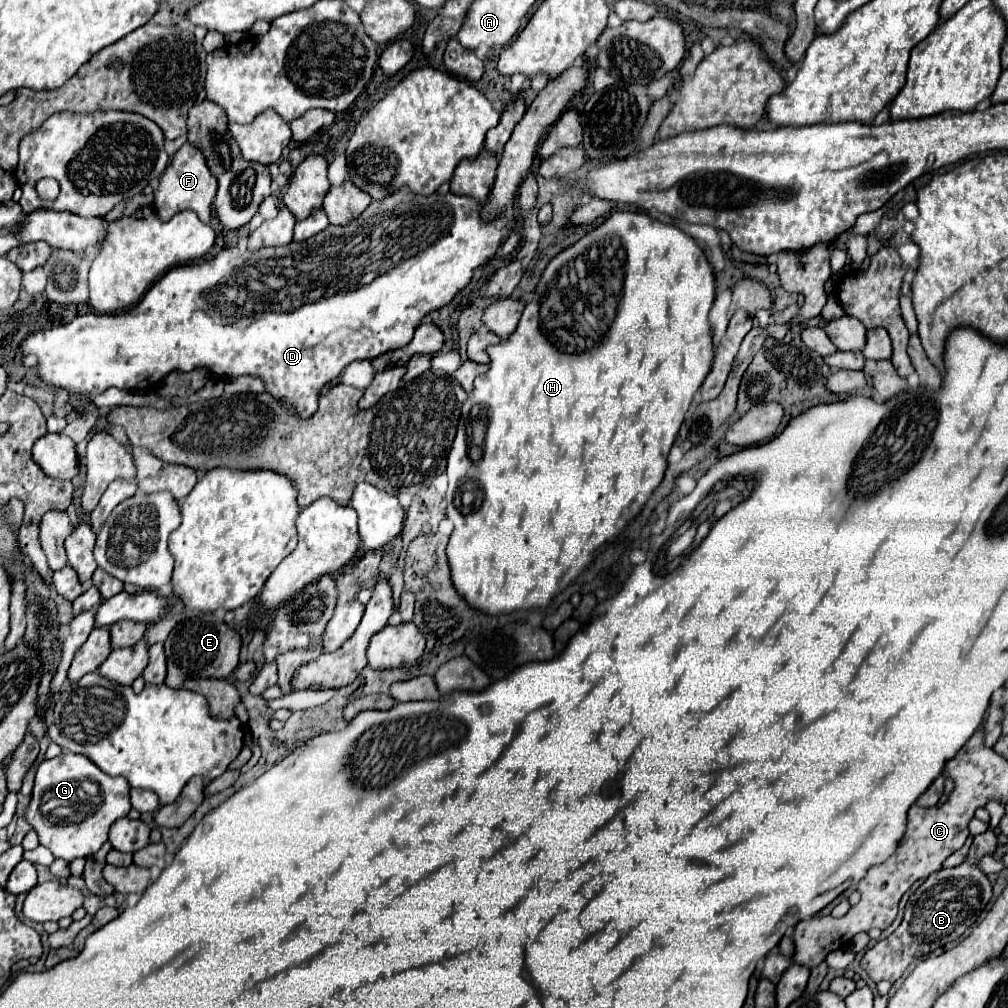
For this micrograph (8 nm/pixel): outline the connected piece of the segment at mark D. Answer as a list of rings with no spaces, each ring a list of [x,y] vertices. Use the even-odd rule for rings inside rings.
[[[407,189],[397,191],[393,195],[389,195],[385,201],[373,201],[365,213],[361,213],[355,221],[351,221],[345,227],[333,227],[329,225],[327,231],[321,231],[319,235],[303,241],[303,243],[295,243],[291,241],[289,245],[283,247],[265,247],[259,251],[245,251],[241,253],[239,249],[227,249],[221,251],[217,257],[213,257],[211,261],[201,261],[201,263],[193,263],[193,265],[181,265],[181,267],[173,267],[171,271],[167,271],[167,275],[163,275],[149,291],[147,295],[141,299],[141,303],[137,307],[133,307],[127,313],[121,315],[77,315],[73,321],[65,323],[65,325],[55,325],[49,329],[39,329],[35,333],[29,333],[23,343],[21,343],[21,353],[25,357],[33,355],[37,359],[35,371],[37,377],[53,389],[65,389],[69,393],[79,393],[81,397],[89,397],[91,393],[103,393],[109,387],[117,387],[123,391],[131,391],[131,389],[155,389],[159,385],[159,381],[171,373],[173,369],[179,371],[191,371],[197,367],[205,367],[209,369],[213,375],[217,377],[239,377],[239,375],[257,375],[265,381],[265,389],[285,401],[297,415],[301,417],[311,417],[317,411],[317,397],[319,397],[319,389],[329,383],[331,379],[335,379],[351,361],[355,359],[373,359],[381,353],[399,349],[403,345],[407,345],[413,337],[415,327],[419,325],[419,321],[433,309],[439,309],[443,305],[447,305],[457,291],[461,291],[469,279],[475,267],[487,263],[497,247],[501,245],[501,241],[509,235],[513,219],[501,215],[499,219],[491,221],[491,223],[481,223],[479,221],[479,209],[481,205],[475,203],[471,197],[459,197],[453,193],[447,195],[429,195],[429,197],[415,197],[411,195]]]

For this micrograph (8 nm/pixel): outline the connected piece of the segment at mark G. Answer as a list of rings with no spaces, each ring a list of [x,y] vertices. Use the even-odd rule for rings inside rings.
[[[63,753],[39,765],[25,817],[37,831],[41,845],[51,849],[55,857],[71,863],[77,857],[89,857],[99,851],[107,841],[111,823],[129,813],[129,789],[127,779],[103,775],[85,755]]]

